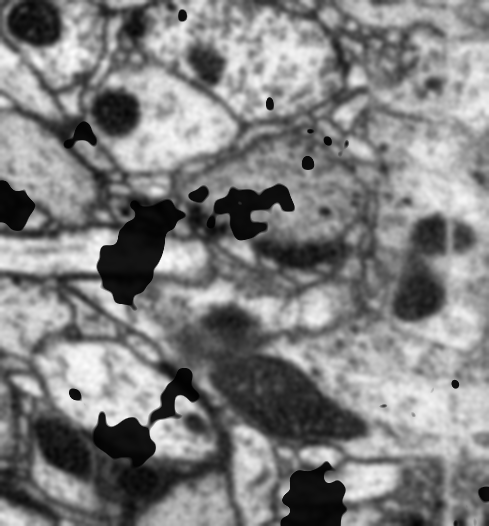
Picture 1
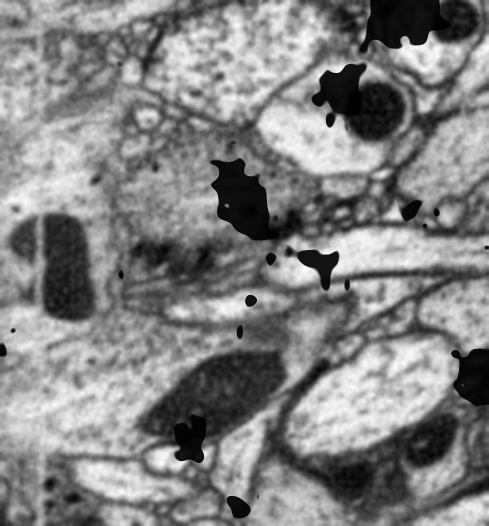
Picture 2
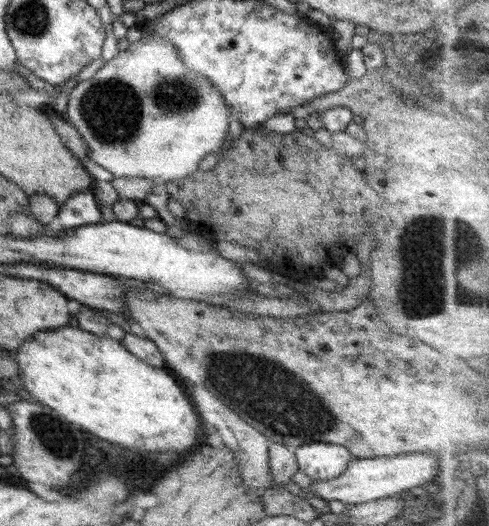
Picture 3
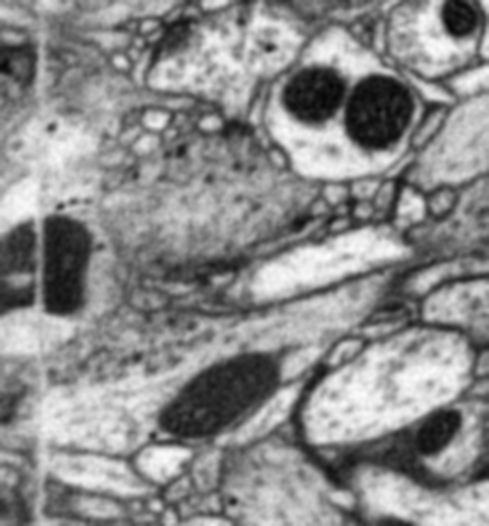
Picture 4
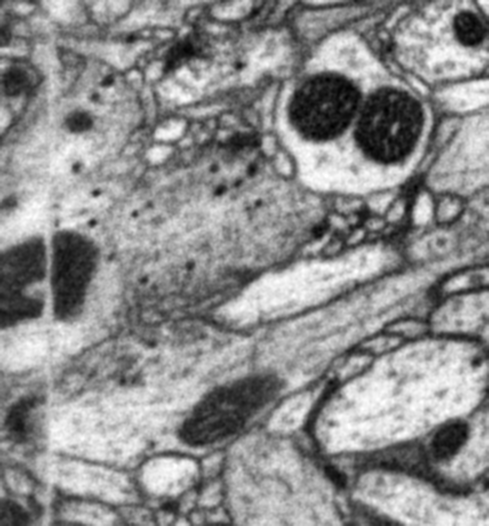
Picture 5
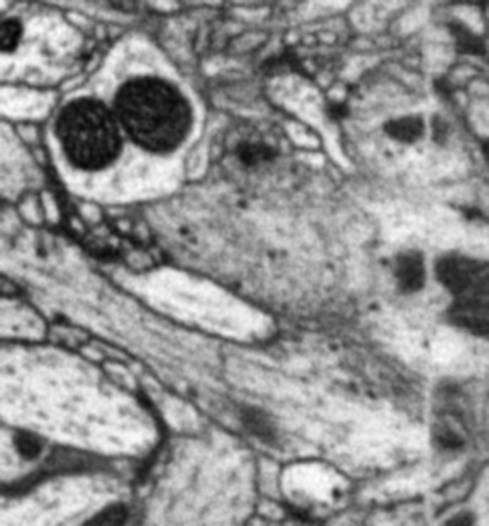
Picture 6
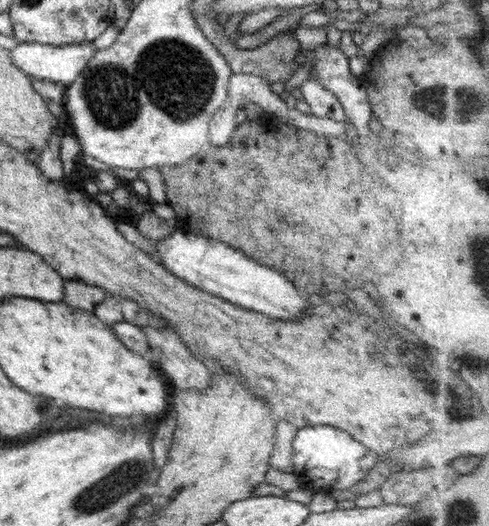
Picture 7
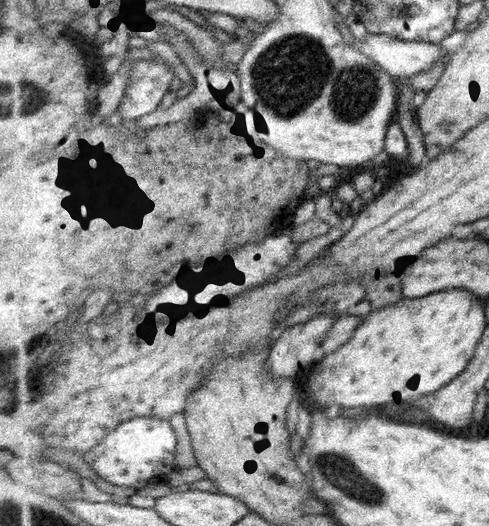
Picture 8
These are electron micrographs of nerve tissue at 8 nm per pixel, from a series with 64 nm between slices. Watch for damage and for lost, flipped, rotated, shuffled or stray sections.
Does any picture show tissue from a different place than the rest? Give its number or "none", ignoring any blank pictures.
none

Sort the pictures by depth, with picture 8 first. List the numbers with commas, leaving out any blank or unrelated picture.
8, 7, 6, 5, 4, 3, 2, 1

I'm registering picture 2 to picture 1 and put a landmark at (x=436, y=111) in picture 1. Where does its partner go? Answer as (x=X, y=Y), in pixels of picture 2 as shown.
(x=52, y=111)

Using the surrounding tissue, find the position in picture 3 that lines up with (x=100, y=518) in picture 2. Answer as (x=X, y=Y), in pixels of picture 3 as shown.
(x=388, y=518)

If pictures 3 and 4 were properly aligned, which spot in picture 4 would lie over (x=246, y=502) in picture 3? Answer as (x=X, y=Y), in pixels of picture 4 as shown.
(x=242, y=502)

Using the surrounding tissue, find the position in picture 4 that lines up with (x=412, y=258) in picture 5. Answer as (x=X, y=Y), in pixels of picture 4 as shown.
(x=403, y=246)

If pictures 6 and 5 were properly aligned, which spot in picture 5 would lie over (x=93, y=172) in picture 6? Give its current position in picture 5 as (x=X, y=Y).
(x=384, y=164)

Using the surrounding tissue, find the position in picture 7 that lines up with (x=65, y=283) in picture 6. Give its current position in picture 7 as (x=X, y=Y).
(x=83, y=244)

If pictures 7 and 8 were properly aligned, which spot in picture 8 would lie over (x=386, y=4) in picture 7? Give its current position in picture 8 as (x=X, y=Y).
(x=80, y=0)

